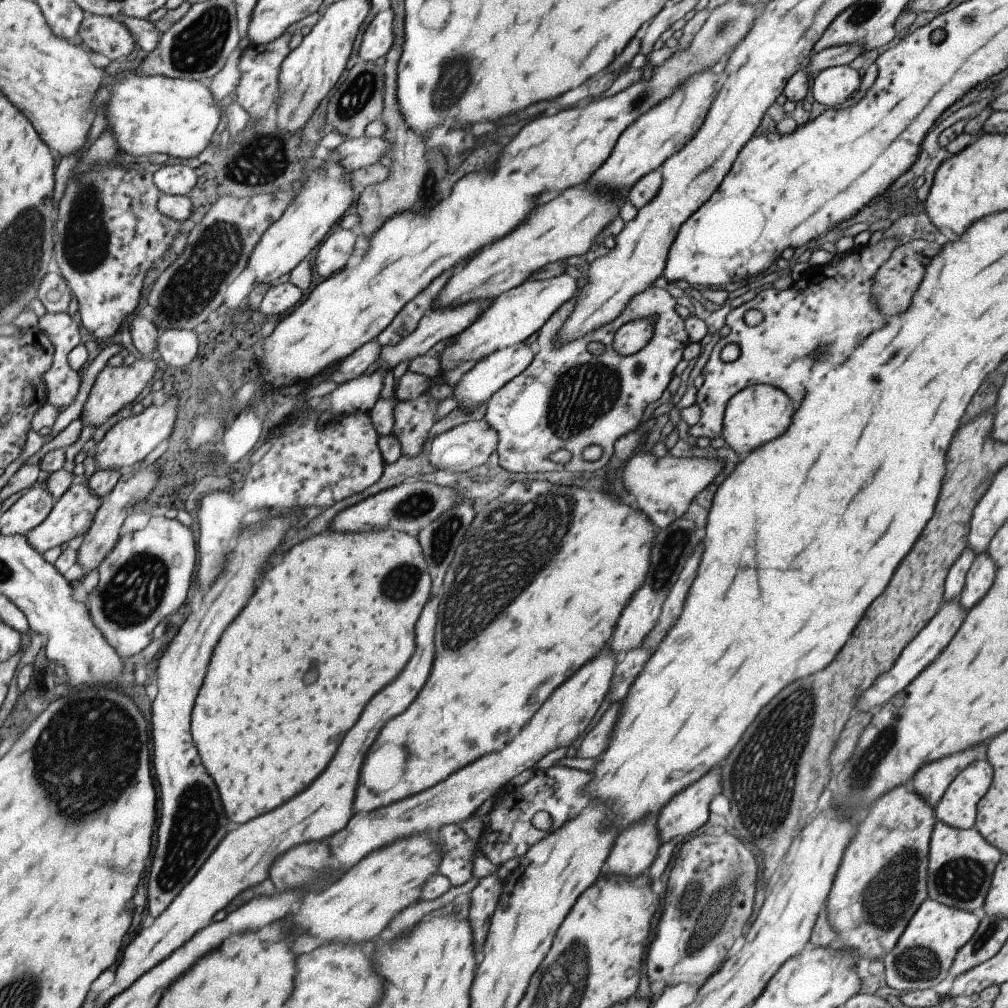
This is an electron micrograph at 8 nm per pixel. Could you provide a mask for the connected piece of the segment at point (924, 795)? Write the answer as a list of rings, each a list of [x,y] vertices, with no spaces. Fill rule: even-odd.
[[[973,746],[961,752],[938,758],[920,766],[913,775],[913,790],[930,806],[935,807],[949,783],[969,763],[977,760],[977,752],[983,746]]]

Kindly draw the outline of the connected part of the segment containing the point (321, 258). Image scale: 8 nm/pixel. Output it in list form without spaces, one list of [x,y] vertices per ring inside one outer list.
[[[338,228],[321,241],[315,254],[315,272],[321,278],[329,278],[344,267],[353,252],[354,238],[351,230]]]

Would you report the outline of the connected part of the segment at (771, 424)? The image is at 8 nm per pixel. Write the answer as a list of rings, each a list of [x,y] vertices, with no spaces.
[[[761,383],[748,386],[736,392],[725,405],[722,416],[721,434],[724,444],[731,447],[734,453],[743,450],[753,450],[763,442],[779,436],[791,422],[793,404],[789,397],[777,387]]]

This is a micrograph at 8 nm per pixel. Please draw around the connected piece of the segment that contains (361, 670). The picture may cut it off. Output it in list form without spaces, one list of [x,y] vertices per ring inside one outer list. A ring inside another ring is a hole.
[[[383,528],[358,533],[340,533],[323,529],[320,533],[311,535],[305,542],[294,544],[262,574],[260,583],[244,604],[241,612],[223,629],[215,644],[190,714],[190,733],[193,744],[203,768],[213,779],[227,820],[233,824],[243,824],[277,808],[279,804],[287,802],[291,796],[299,794],[305,786],[309,786],[317,778],[317,774],[323,772],[323,768],[335,754],[343,734],[357,722],[369,698],[375,692],[379,692],[383,686],[387,686],[401,672],[401,668],[413,654],[413,626],[431,590],[429,575],[425,570],[421,552],[416,537],[403,531]],[[311,666],[317,672],[315,678],[307,674]]]

